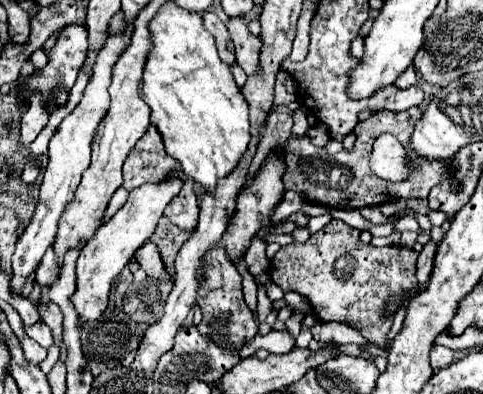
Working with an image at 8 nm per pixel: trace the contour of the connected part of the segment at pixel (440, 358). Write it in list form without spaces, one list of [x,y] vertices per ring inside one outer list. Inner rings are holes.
[[[433,346],[431,350],[431,368],[437,372],[441,368],[447,368],[453,360],[453,350],[445,348],[445,346]]]

